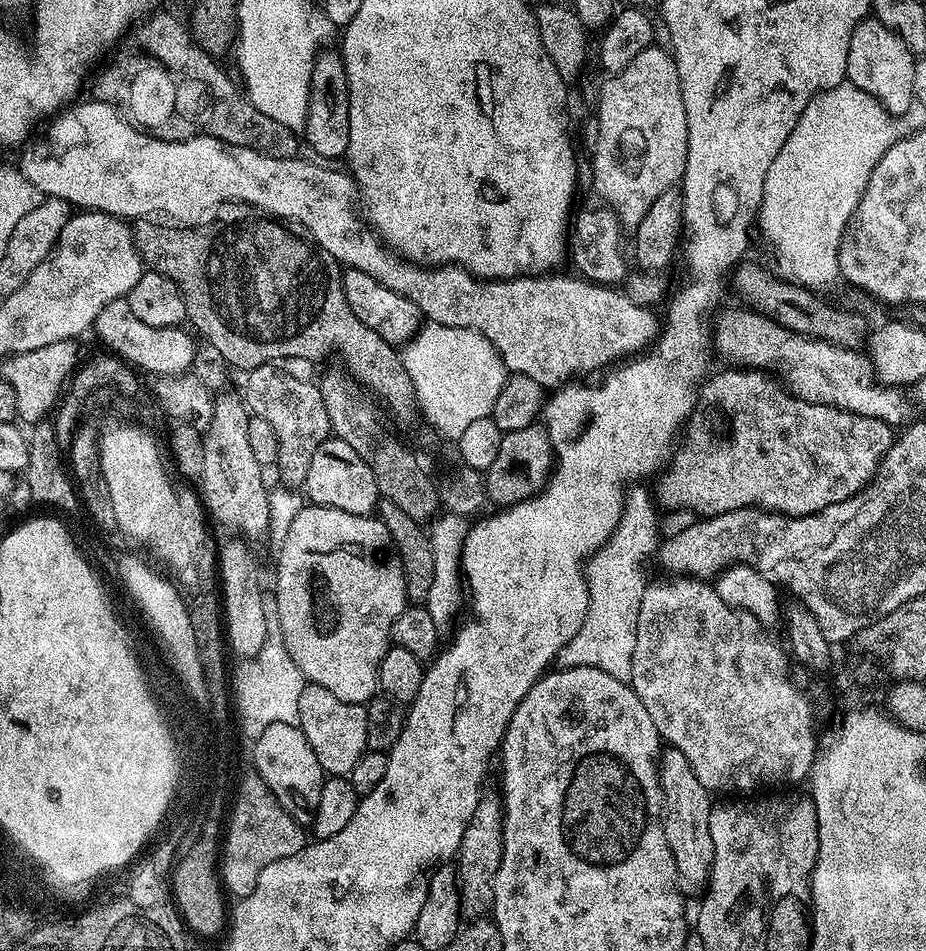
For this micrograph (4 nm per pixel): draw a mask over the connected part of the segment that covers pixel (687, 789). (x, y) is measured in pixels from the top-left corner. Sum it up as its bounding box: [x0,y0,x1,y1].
[658,747,714,897]

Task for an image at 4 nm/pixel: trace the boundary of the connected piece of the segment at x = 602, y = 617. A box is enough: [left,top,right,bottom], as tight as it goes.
[557,486,662,683]

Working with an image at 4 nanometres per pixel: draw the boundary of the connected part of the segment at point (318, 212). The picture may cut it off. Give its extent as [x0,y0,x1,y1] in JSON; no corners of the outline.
[18,98,662,390]

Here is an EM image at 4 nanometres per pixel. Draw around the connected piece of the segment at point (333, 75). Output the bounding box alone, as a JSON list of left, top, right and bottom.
[302,51,350,162]

